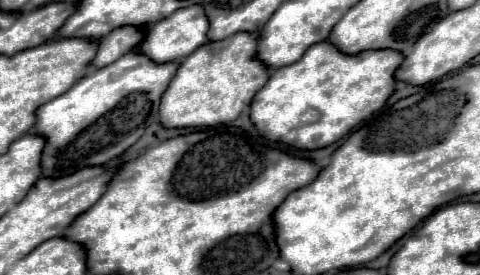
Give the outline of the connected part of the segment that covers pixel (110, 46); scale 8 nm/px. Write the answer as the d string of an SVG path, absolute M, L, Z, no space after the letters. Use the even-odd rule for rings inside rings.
M122 26L118 30L112 30L106 34L106 38L100 38L98 50L94 60L90 62L92 68L108 66L110 62L116 62L122 54L132 52L144 38L144 32L136 26Z

